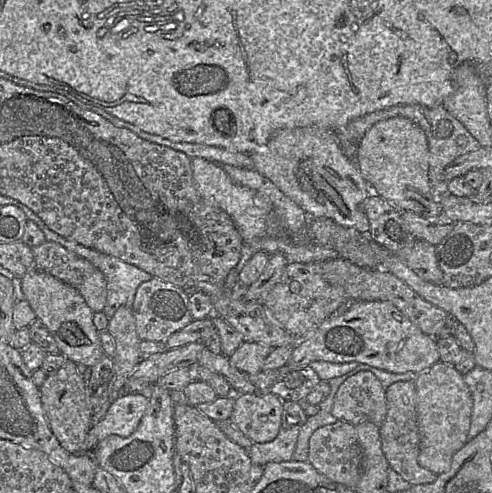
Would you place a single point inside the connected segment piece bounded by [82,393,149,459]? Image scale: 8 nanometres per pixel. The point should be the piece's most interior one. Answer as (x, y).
(125, 412)

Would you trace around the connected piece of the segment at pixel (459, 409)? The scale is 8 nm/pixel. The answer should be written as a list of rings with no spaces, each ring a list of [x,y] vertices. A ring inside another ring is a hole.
[[[441,361],[418,374],[414,380],[415,408],[420,437],[418,463],[436,475],[447,471],[453,455],[468,441],[471,424],[472,397],[454,365]]]

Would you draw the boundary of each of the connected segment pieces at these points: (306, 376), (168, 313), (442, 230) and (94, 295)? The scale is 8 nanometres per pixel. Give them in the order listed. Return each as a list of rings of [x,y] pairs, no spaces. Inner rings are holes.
[[[284,365],[269,391],[282,401],[301,402],[320,383],[318,374],[309,366]]]
[[[156,277],[138,287],[131,309],[141,341],[165,342],[171,335],[193,321],[189,310],[189,295],[185,290]]]
[[[401,210],[401,215],[404,224],[417,240],[426,241],[434,246],[439,244],[456,225],[444,211],[431,218],[424,218],[406,210]]]
[[[45,240],[39,246],[30,248],[37,269],[77,289],[94,313],[104,310],[107,301],[107,281],[104,274],[90,261],[69,251],[57,242]]]

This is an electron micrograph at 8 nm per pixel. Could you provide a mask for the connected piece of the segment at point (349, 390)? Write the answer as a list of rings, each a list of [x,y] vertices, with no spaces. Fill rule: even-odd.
[[[371,371],[349,376],[336,392],[332,415],[354,426],[363,422],[381,426],[387,415],[385,388]]]

